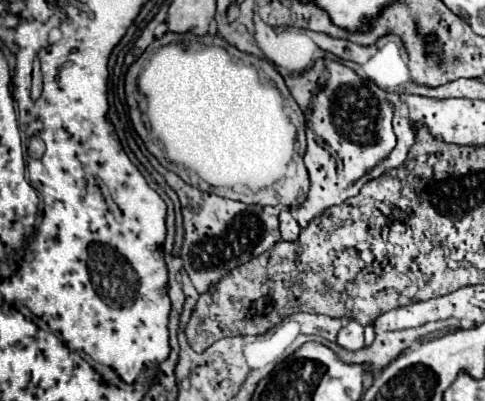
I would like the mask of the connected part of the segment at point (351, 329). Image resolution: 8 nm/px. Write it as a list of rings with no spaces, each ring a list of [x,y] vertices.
[[[352,319],[348,325],[344,325],[344,327],[340,329],[336,341],[338,341],[340,347],[358,351],[358,349],[364,347],[364,327],[362,327],[356,319]]]

